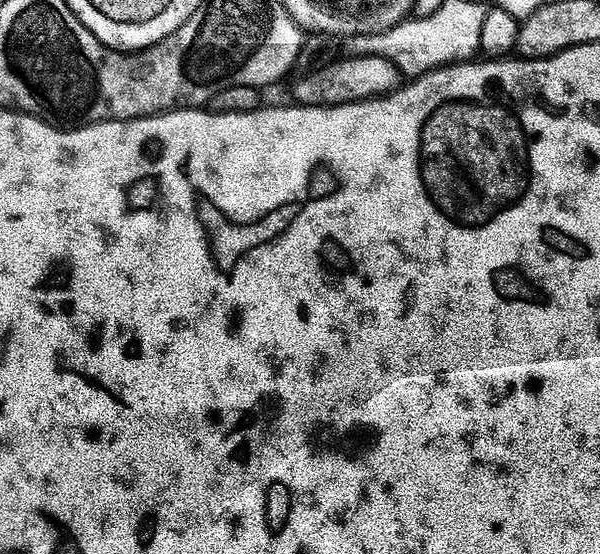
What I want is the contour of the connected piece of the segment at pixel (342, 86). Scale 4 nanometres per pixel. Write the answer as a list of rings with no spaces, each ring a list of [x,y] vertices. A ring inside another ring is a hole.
[[[363,56],[349,60],[333,59],[333,64],[309,74],[296,86],[297,105],[306,108],[337,108],[347,104],[361,104],[363,100],[378,100],[381,96],[391,96],[401,87],[402,77],[398,66],[392,60],[377,56]]]

